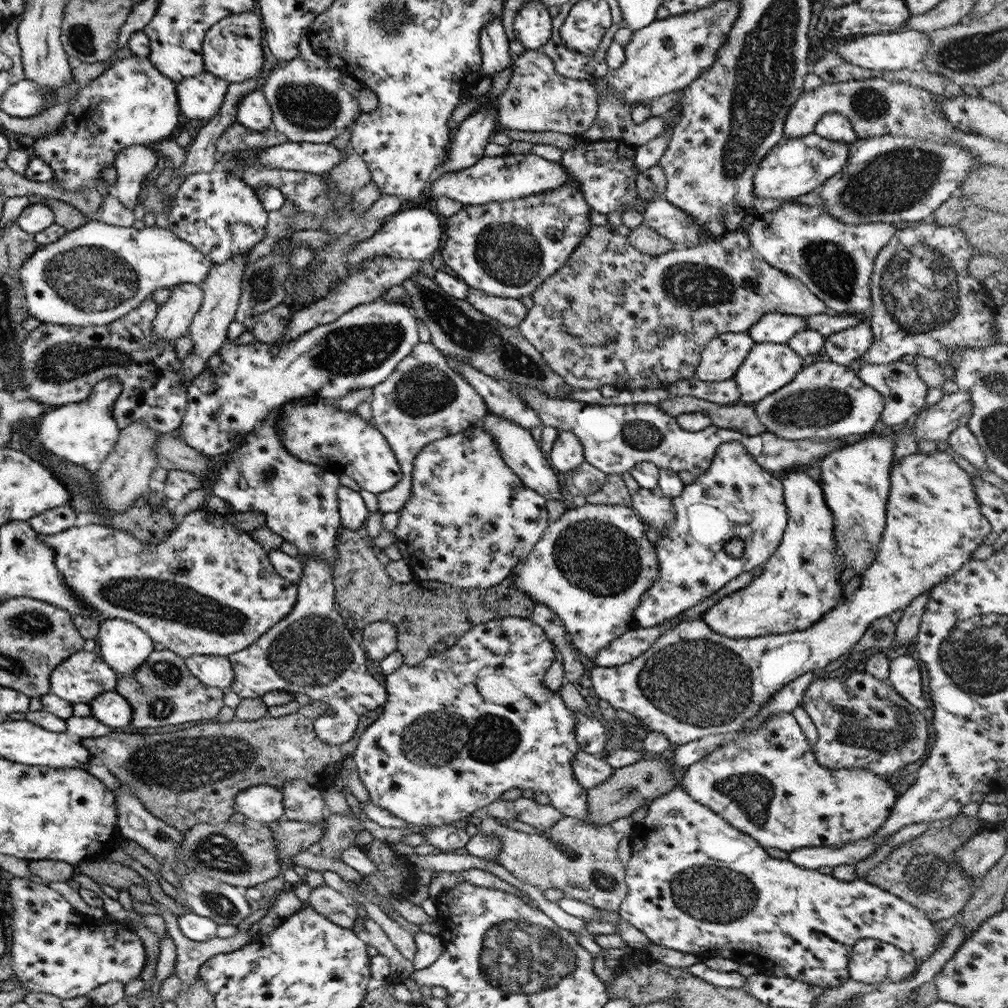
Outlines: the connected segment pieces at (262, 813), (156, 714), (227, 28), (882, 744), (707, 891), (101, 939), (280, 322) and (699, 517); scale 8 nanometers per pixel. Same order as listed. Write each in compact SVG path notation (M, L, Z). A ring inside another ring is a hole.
M269 785L252 786L234 796L234 812L255 822L274 822L283 817L283 809L282 792Z
M165 649L159 650L159 652L153 650L145 658L145 662L139 663L139 666L136 666L136 669L130 675L120 675L117 673L114 691L129 703L129 707L133 711L133 714L131 714L131 724L129 725L130 729L141 729L142 727L157 728L190 722L210 722L224 706L222 697L224 689L207 686L199 682L199 679L189 672L184 660Z
M243 11L218 20L205 31L200 44L204 71L228 83L238 84L257 76L261 72L263 54L259 46L262 21L258 12Z
M842 672L839 676L817 675L803 691L799 705L815 726L818 739L813 746L819 766L866 768L887 780L904 766L915 766L926 755L927 720L893 690L888 677L856 676Z
M679 787L652 800L646 806L646 815L643 820L633 824L628 837L631 856L629 856L624 866L624 881L628 887L627 894L616 911L617 914L623 920L629 922L631 926L641 930L651 943L670 948L671 950L693 954L701 961L708 958L727 958L738 965L750 964L755 967L757 973L766 976L772 976L776 973L807 983L811 987L833 988L843 984L848 979L847 963L849 951L859 939L871 937L896 946L913 958L922 960L929 957L941 946L942 938L936 922L927 918L926 914L923 914L921 910L911 906L902 898L897 898L894 894L881 890L878 886L867 883L863 879L855 878L849 882L843 882L833 878L830 874L821 874L816 870L803 870L803 868L788 862L788 859L773 858L767 855L764 848L759 846L751 837L729 826L719 814L695 802L695 799L692 799Z
M13 877L6 881L3 894L6 907L9 908L7 916L11 918L11 978L15 978L21 986L27 988L28 993L44 992L65 1000L83 996L105 982L119 981L125 984L132 978L139 977L145 964L145 950L139 937L124 923L113 919L105 920L103 917L97 919L84 916L47 885L33 883L23 877Z
M287 303L278 304L261 314L259 320L249 331L252 332L255 340L259 343L275 343L284 335L286 323L290 320L292 313L293 308Z
M739 441L721 443L715 449L707 470L695 476L691 483L684 485L679 496L671 500L676 517L667 528L667 536L665 529L657 534L648 531L651 546L658 558L659 573L655 583L645 591L633 611L633 622L637 628L659 625L711 597L732 578L755 566L762 566L775 552L788 521L779 476L761 468ZM731 538L739 538L743 542L744 551L741 557L730 557L723 551L723 546Z

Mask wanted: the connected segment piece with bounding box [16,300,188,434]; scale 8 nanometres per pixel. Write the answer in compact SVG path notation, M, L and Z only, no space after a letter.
M147 300L139 303L133 310L103 326L68 327L57 323L39 323L28 332L20 346L17 378L24 386L30 400L44 404L46 410L66 404L81 402L87 398L92 386L113 377L121 381L119 396L115 399L110 413L119 430L139 421L160 433L175 430L186 409L186 390L188 384L179 383L180 360L175 357L172 343L154 341L152 322L157 312L157 303Z

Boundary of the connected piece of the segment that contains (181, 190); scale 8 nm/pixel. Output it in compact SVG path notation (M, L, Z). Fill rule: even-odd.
M214 169L187 176L179 185L167 213L166 229L176 238L199 250L212 264L232 254L245 253L265 237L266 210L255 190L227 171Z

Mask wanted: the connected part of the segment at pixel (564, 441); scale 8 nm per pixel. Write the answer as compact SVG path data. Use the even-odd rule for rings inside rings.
M558 430L547 459L560 476L573 471L584 461L582 444L572 432Z

